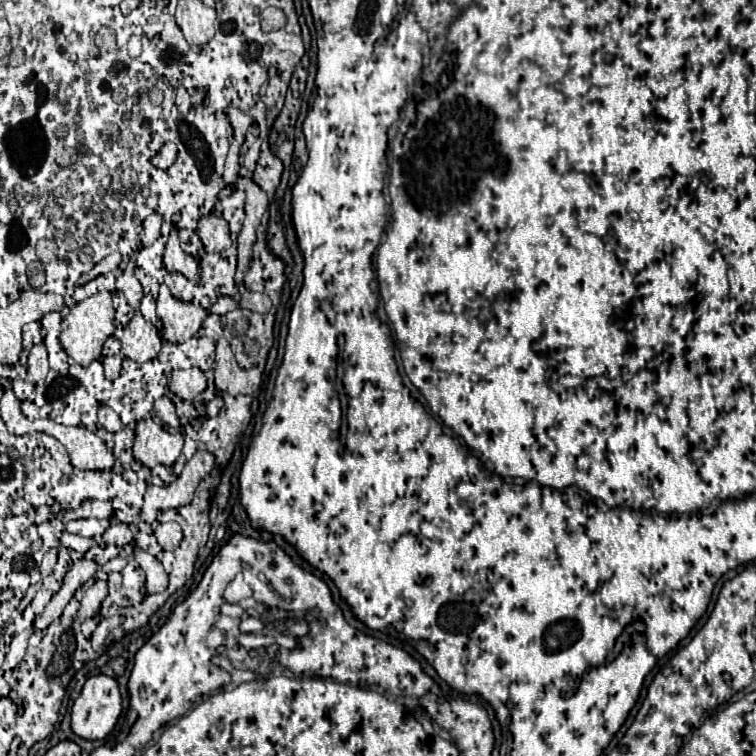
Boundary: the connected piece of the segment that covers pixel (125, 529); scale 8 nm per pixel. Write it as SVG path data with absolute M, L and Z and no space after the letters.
M117 522L112 524L103 534L107 544L126 545L134 539L134 532L128 524Z

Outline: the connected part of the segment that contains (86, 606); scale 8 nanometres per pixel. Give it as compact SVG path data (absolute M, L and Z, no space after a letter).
M93 585L89 587L80 601L81 606L77 612L78 619L84 621L97 616L101 603L106 598L107 593L108 592L104 591L104 588L100 588L100 586Z

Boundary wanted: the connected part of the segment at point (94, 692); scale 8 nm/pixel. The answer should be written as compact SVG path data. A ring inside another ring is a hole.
M105 673L85 681L71 709L71 729L83 739L105 739L121 715L121 693L115 677Z

